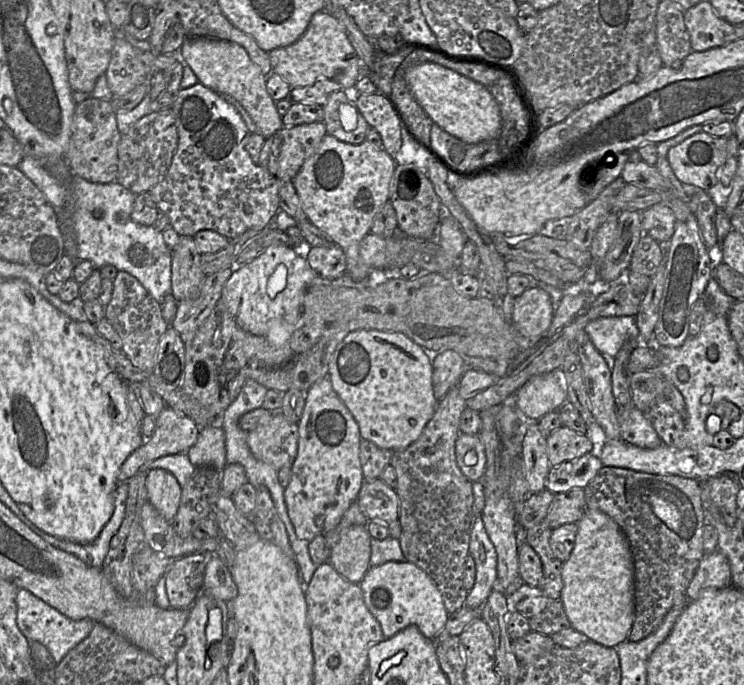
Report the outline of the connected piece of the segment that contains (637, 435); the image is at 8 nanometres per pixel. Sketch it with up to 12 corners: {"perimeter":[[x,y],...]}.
{"perimeter":[[633,405],[617,419],[623,441],[645,449],[663,445]]}

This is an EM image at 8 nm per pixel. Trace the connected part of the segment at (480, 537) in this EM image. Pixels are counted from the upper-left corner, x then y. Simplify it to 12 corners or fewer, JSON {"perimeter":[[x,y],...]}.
{"perimeter":[[475,512],[469,554],[476,578],[464,605],[480,609],[497,587],[497,553]]}

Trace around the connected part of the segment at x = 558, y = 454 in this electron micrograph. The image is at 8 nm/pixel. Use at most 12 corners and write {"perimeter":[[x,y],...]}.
{"perimeter":[[564,425],[546,436],[551,466],[593,449],[586,434]]}

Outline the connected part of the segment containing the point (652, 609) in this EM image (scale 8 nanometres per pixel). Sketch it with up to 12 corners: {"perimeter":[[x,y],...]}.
{"perimeter":[[602,466],[587,509],[626,535],[638,642],[703,552],[701,483]]}

